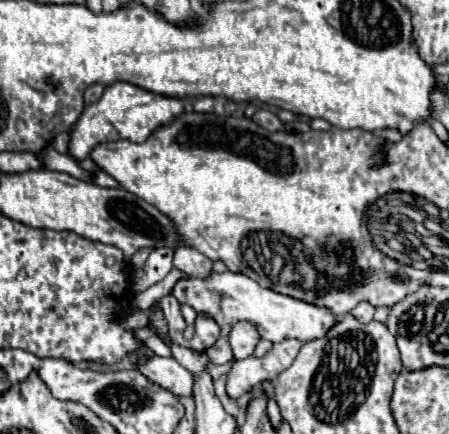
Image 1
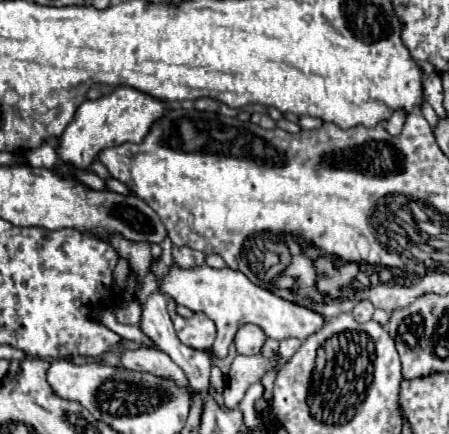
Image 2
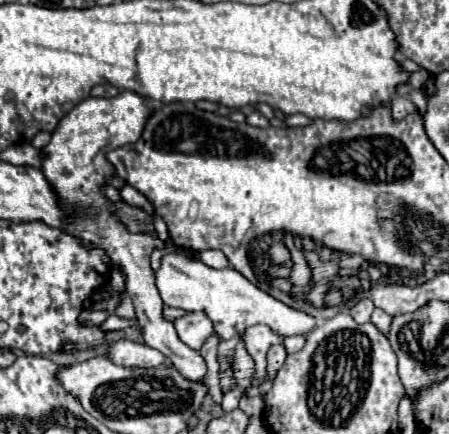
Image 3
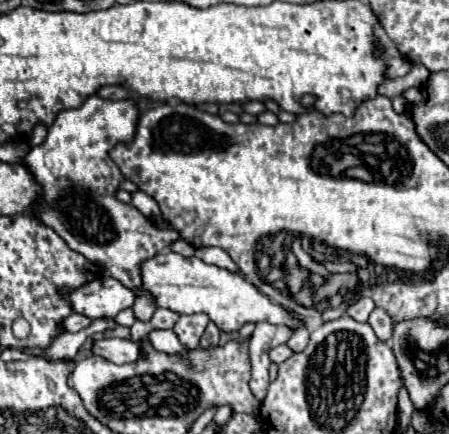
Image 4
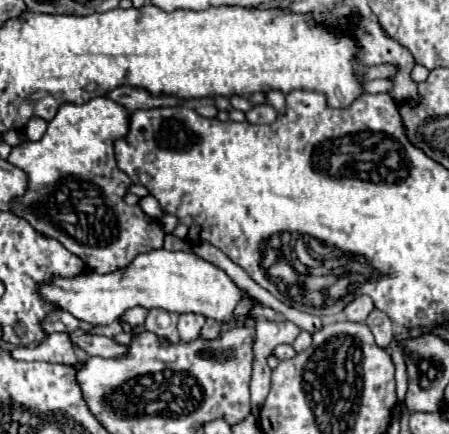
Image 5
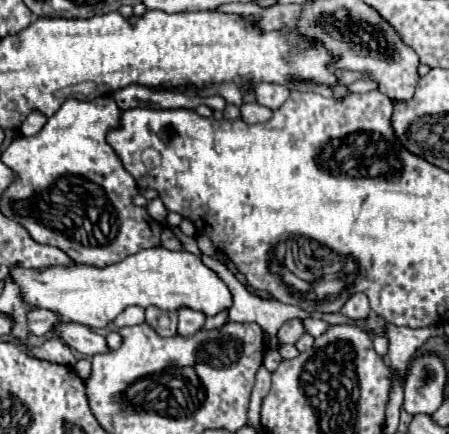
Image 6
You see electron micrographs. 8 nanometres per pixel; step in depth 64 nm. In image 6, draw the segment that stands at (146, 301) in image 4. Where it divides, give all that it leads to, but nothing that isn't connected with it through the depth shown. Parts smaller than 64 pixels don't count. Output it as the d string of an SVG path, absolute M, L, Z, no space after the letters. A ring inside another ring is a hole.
M126 308L116 320L114 320L114 324L118 326L118 328L122 328L122 326L134 326L141 324L145 321L145 309L144 308Z

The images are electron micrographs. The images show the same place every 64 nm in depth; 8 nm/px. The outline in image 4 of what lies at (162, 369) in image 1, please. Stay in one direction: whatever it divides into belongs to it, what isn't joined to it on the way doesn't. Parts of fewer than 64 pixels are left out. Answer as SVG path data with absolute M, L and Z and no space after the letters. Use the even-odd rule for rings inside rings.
M104 338L94 344L94 354L114 364L130 364L140 360L140 344L126 338Z

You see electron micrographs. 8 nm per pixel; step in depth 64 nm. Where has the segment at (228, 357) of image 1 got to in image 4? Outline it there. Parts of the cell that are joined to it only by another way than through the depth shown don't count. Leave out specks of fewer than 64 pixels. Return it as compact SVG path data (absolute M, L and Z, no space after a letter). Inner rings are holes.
M176 252L156 254L154 258L150 258L148 262L142 264L142 282L144 282L144 288L156 296L158 306L174 310L178 314L204 312L226 334L238 332L248 322L284 324L284 326L292 328L294 332L304 326L304 322L300 318L290 314L284 306L272 302L266 294L262 294L254 284L250 284L238 272L206 264L196 256L184 258Z

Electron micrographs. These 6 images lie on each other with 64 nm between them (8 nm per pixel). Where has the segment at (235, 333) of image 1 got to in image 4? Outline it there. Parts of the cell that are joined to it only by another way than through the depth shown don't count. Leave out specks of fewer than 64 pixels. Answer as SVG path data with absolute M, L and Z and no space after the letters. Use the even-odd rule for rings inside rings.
M268 322L256 324L250 340L248 340L248 352L252 362L252 378L250 388L258 400L264 400L266 388L268 388L268 352L274 346L286 344L292 336L292 330L286 326L274 326Z

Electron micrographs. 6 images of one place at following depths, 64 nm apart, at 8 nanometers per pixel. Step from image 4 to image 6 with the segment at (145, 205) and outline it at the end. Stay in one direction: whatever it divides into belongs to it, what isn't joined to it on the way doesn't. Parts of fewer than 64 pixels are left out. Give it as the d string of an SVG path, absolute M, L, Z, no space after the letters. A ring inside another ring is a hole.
M160 198L150 200L150 202L148 202L148 206L146 206L146 210L148 210L148 214L150 214L154 220L158 220L160 224L164 224L164 218L166 218L168 210L166 210L166 206L162 204L162 200L160 200Z

